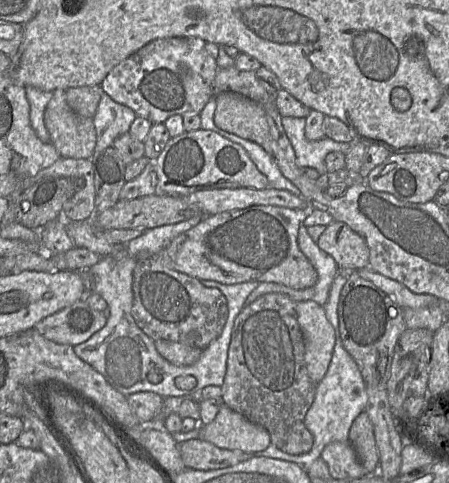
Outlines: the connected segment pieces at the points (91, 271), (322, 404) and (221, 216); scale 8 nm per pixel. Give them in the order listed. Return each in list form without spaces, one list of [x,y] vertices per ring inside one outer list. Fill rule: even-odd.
[[[126,245],[123,250],[119,250],[117,253],[111,255],[101,256],[101,259],[89,267],[86,271],[92,279],[92,292],[96,292],[101,295],[107,302],[110,309],[110,315],[107,319],[105,326],[94,333],[87,341],[73,346],[76,355],[91,365],[97,370],[106,381],[118,392],[125,396],[136,392],[154,392],[163,398],[166,397],[181,397],[189,396],[190,390],[183,390],[175,385],[175,379],[179,376],[186,376],[187,367],[175,366],[164,359],[155,348],[155,341],[148,337],[136,324],[132,314],[133,304],[133,270],[136,266],[137,260],[129,255],[126,251]],[[150,368],[156,368],[157,372],[162,375],[162,380],[158,384],[152,384],[147,379],[147,374]]]
[[[339,272],[333,280],[328,300],[323,306],[326,317],[330,324],[332,322],[334,328],[335,346],[328,370],[324,378],[317,385],[315,399],[304,418],[304,425],[311,432],[314,439],[312,448],[305,454],[291,455],[270,444],[265,450],[254,453],[253,457],[263,456],[293,462],[301,467],[309,466],[321,456],[324,447],[329,443],[348,441],[349,429],[353,420],[364,411],[367,403],[366,384],[357,364],[344,349],[339,332],[338,302],[346,281],[347,272]]]
[[[255,205],[206,216],[153,257],[158,257],[164,266],[198,280],[213,280],[225,285],[271,282],[293,289],[306,289],[317,282],[318,274],[298,246],[298,232],[304,213],[280,206]]]

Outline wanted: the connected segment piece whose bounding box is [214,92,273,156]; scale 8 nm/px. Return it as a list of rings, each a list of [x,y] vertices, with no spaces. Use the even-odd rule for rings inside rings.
[[[223,92],[215,99],[214,123],[218,128],[257,143],[273,156],[272,136],[261,104],[234,92]]]

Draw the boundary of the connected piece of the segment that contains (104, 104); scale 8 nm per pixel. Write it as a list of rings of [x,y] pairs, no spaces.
[[[103,91],[93,117],[97,138],[94,152],[112,146],[117,137],[129,131],[135,118],[131,108],[115,102]]]

